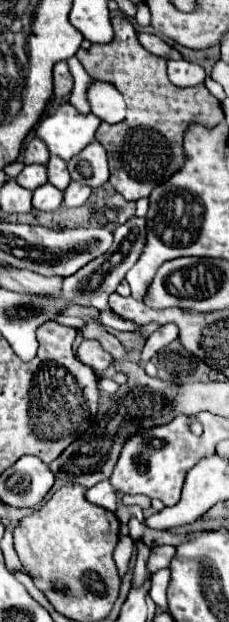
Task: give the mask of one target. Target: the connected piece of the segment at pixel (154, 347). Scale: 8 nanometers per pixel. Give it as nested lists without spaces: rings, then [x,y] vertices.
[[[170,323],[168,325],[162,325],[158,331],[154,331],[148,337],[148,341],[146,341],[146,345],[144,345],[142,353],[140,353],[140,365],[148,363],[160,349],[164,349],[166,345],[170,345],[176,337],[178,337],[178,327],[176,325],[170,325]]]

